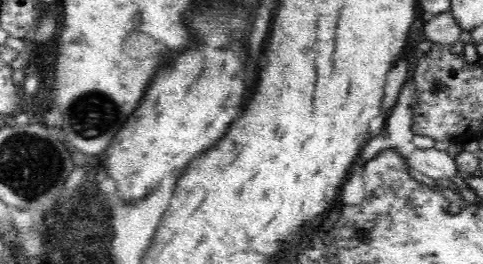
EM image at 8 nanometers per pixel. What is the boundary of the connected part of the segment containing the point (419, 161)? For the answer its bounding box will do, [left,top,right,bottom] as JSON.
[406,148,462,180]

